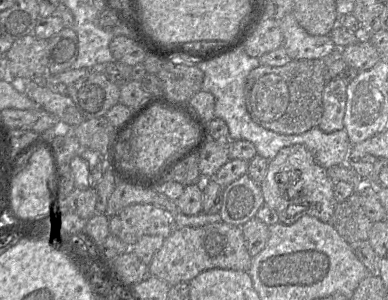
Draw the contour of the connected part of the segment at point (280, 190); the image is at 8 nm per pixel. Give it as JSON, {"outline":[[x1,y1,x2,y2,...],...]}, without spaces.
{"outline":[[295,144,280,149,275,158,269,160,260,187,265,204,277,213,281,223,291,225,303,215,329,223,337,205,333,194,334,182,308,148]]}

